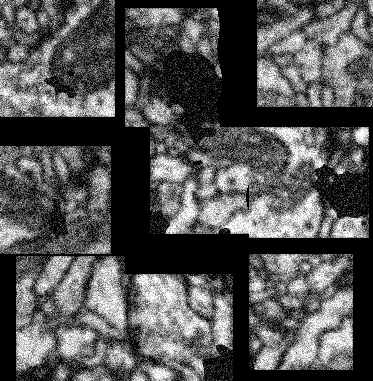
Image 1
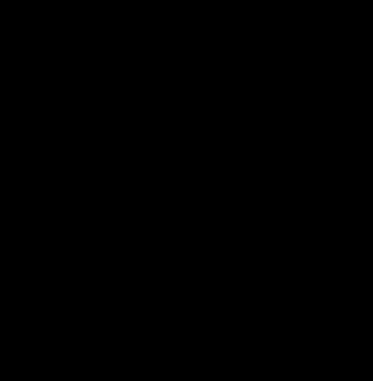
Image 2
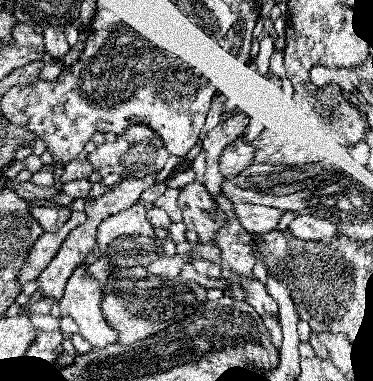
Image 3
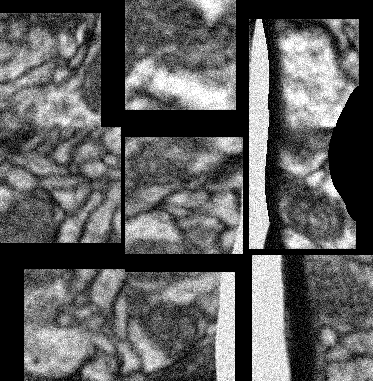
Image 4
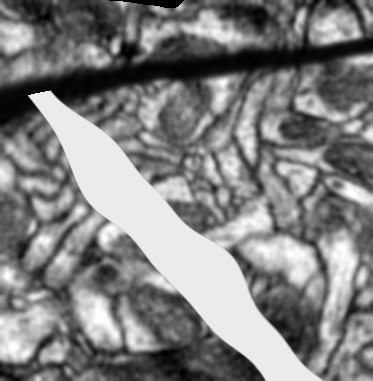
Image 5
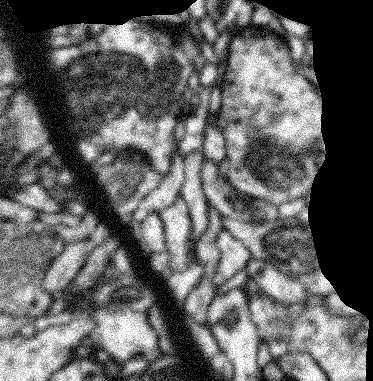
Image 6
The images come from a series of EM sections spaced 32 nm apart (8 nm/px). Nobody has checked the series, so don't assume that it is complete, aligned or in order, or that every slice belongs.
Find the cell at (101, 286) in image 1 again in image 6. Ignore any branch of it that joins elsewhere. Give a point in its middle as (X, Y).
(125, 334)

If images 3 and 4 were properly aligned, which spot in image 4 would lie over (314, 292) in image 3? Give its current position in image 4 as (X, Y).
(331, 301)

